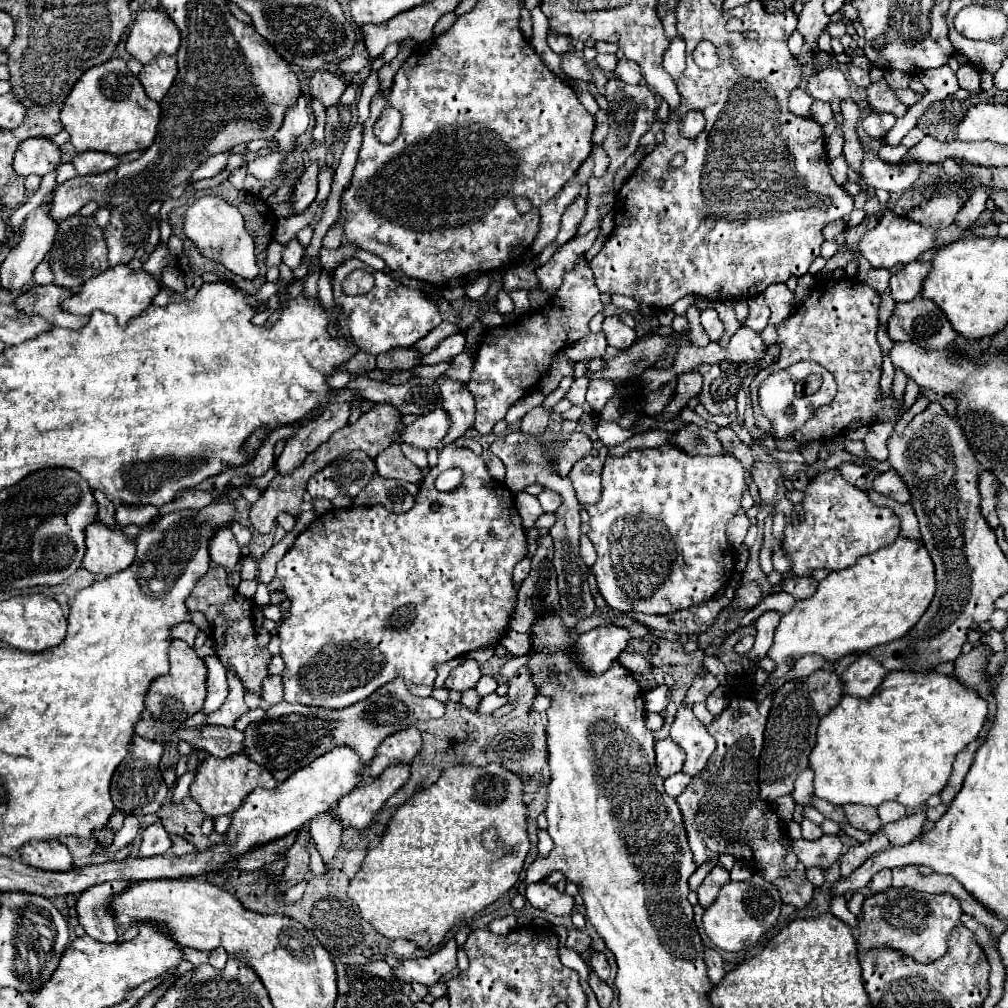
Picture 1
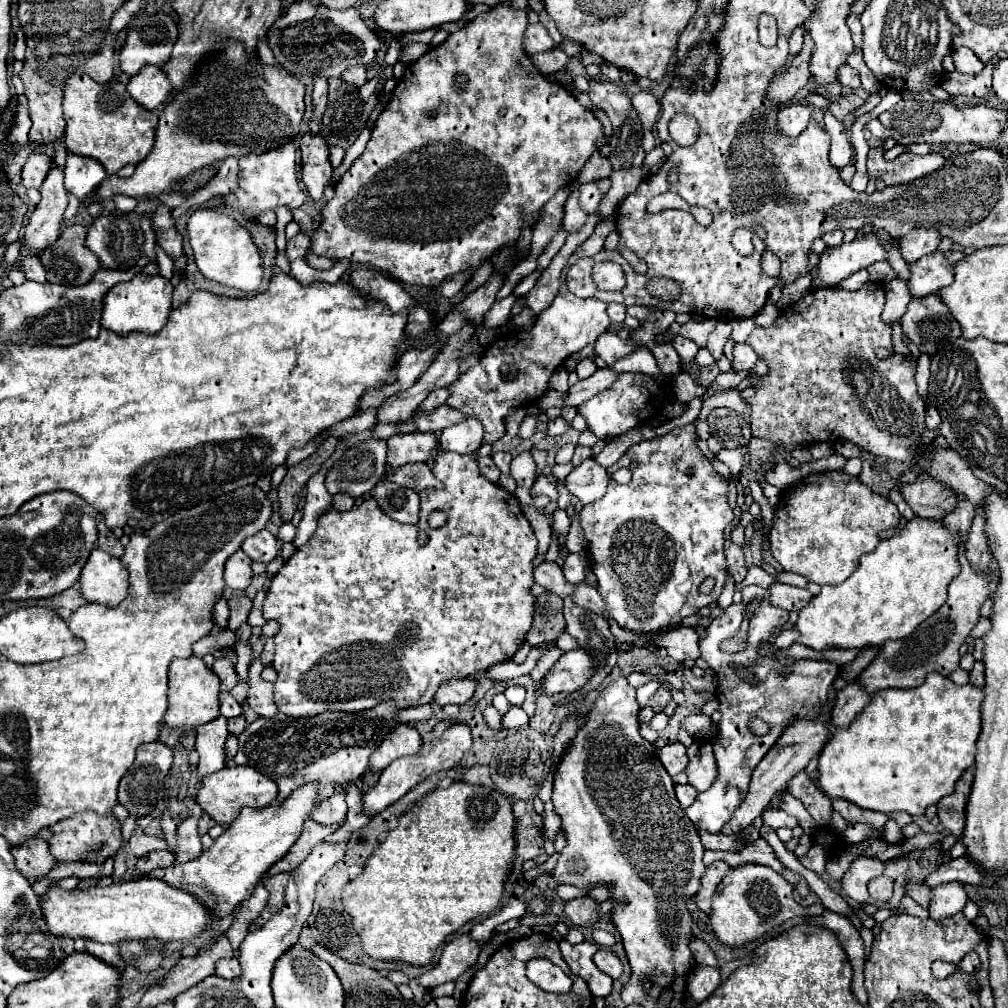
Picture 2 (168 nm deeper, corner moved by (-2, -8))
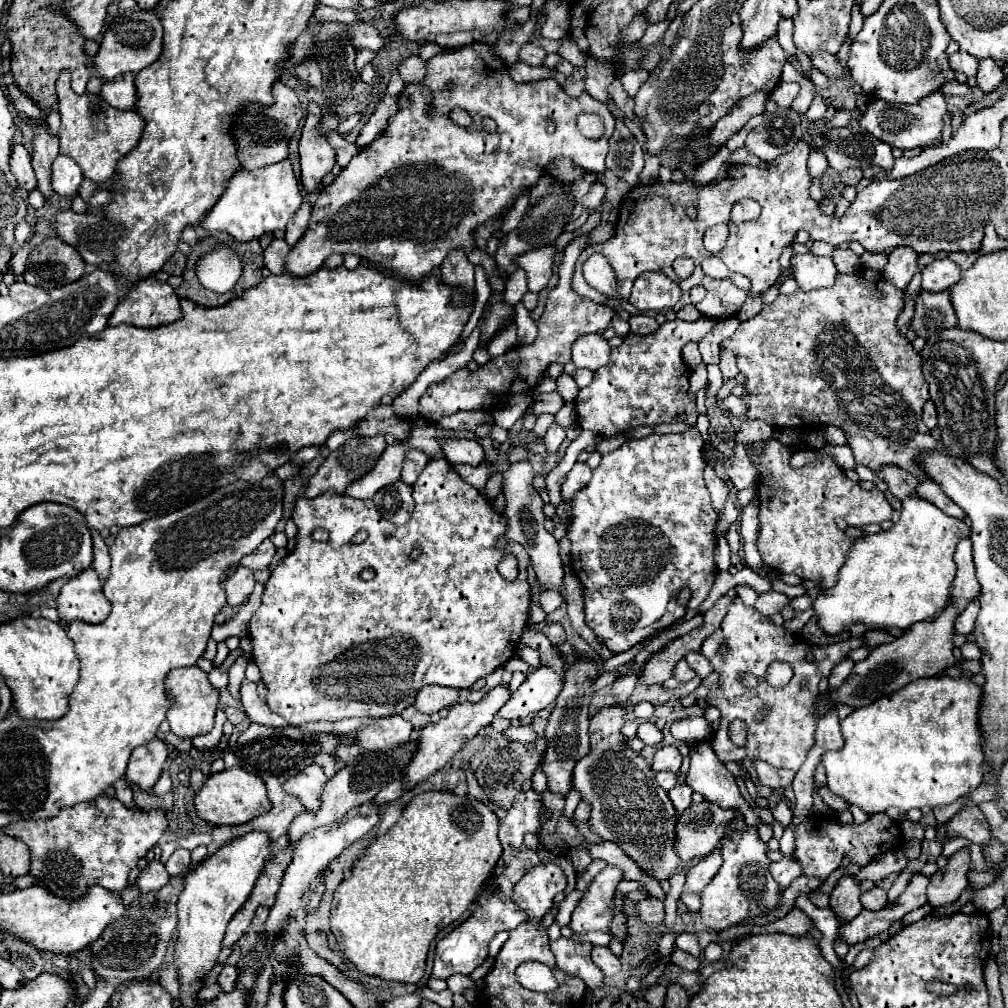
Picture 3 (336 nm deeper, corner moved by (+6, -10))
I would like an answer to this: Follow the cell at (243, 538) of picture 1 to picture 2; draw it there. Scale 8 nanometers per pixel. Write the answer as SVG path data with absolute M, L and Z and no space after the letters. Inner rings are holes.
M260 530L258 534L254 534L254 538L246 538L242 542L242 550L252 560L260 560L260 562L268 564L270 560L274 560L278 556L278 542L268 530Z

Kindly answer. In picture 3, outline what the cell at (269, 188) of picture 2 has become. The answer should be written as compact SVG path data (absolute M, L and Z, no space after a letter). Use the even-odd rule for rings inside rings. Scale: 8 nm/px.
M282 160L258 170L238 170L226 184L224 194L216 202L216 206L208 212L202 228L226 232L236 242L252 242L258 240L266 232L284 230L288 220L304 202L298 180L294 176L290 160Z

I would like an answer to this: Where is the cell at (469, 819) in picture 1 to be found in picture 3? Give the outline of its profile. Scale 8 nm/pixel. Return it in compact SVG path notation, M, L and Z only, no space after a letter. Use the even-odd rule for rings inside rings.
M424 792L418 794L410 800L410 804L404 808L400 820L380 838L376 838L374 844L370 844L366 848L366 854L358 860L358 864L352 870L352 876L348 880L344 880L336 892L334 892L334 900L332 900L332 916L330 916L330 928L332 934L336 936L338 948L342 950L342 954L362 972L362 974L370 974L370 976L378 976L384 980L394 980L394 982L418 982L424 976L424 966L426 966L426 956L428 956L428 946L430 942L436 938L438 930L446 924L452 924L454 920L458 920L474 902L474 898L478 896L480 888L484 886L484 880L488 880L490 872L494 870L500 854L502 854L502 846L498 842L498 816L484 806L482 802L478 802L476 798L470 796L456 796L452 792Z

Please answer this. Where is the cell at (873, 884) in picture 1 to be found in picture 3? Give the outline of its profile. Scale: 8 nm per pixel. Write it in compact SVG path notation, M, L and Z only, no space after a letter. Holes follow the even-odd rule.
M874 886L872 890L866 890L862 896L860 896L860 902L866 910L880 910L880 908L886 908L888 906L888 896L882 888Z

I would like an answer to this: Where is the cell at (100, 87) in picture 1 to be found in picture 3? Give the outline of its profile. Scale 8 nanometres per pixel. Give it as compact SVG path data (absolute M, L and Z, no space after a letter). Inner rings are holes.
M62 72L56 82L58 108L62 116L60 126L60 154L70 156L82 170L82 174L94 182L106 182L114 176L116 162L126 156L142 136L144 120L134 112L120 112L106 104L96 94L76 94L70 88L70 72Z

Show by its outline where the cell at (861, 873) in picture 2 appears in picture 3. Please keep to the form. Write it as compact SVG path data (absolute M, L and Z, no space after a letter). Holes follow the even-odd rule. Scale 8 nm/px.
M852 876L840 878L838 886L830 894L830 908L840 924L850 922L861 912L860 884Z

